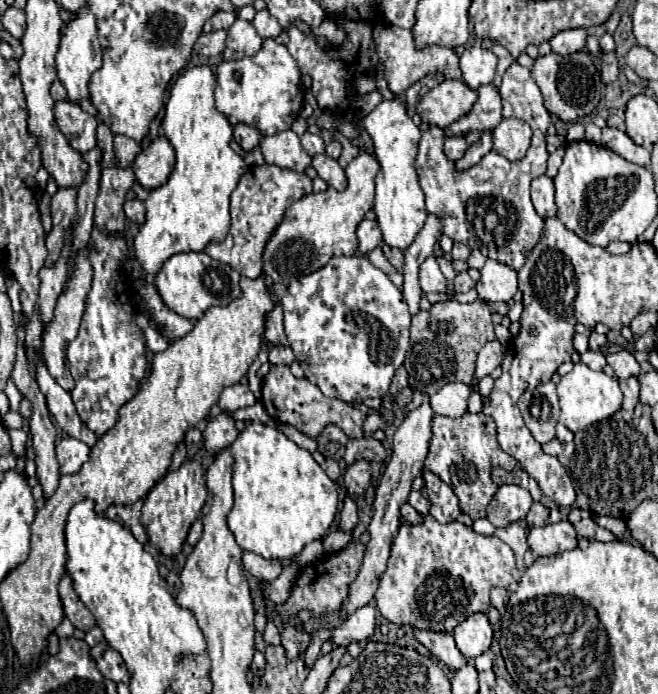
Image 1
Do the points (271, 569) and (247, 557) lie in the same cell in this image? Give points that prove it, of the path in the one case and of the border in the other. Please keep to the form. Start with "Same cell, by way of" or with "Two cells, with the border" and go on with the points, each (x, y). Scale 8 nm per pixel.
Same cell, by way of (259, 569)

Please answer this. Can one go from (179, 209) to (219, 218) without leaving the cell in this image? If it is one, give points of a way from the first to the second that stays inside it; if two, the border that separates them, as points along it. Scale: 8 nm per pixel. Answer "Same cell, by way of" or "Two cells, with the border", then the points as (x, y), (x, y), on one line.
Same cell, by way of (199, 215)

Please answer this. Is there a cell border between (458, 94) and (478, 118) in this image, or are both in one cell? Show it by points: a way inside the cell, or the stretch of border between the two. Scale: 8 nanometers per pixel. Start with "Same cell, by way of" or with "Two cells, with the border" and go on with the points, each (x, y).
Two cells, with the border (444, 129), (470, 113), (474, 104), (478, 101), (478, 91)

